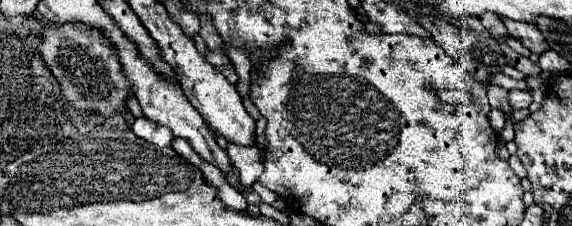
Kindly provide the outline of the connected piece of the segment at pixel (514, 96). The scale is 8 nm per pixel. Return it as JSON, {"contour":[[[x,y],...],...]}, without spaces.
{"contour":[[[510,91],[510,103],[514,109],[524,109],[532,103],[532,95],[528,91]]]}

